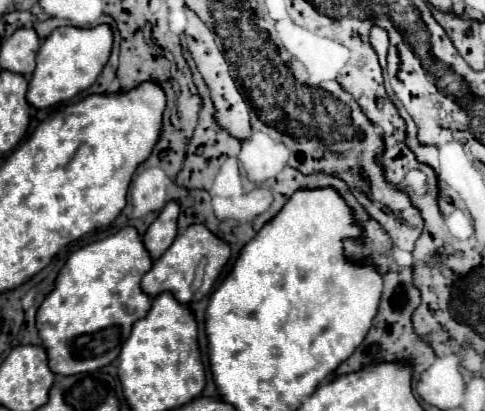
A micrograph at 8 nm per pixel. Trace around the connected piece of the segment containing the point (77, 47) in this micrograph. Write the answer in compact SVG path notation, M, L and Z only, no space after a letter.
M102 24L96 28L74 28L64 26L56 28L40 46L36 56L36 70L28 84L26 100L32 108L50 108L58 102L72 100L86 88L90 88L98 74L102 72L104 64L108 62L112 50L112 30L110 26Z

